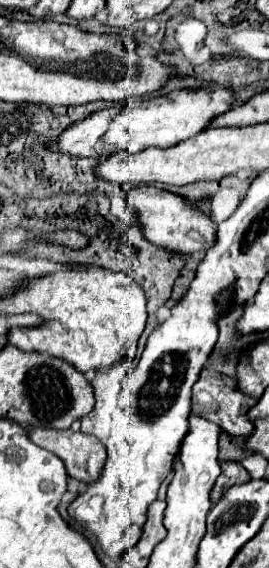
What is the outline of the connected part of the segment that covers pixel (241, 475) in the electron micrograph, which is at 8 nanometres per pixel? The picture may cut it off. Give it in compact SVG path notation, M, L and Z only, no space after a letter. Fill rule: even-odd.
M225 461L221 463L221 475L217 477L213 489L211 489L211 503L217 503L225 491L233 485L243 485L251 481L247 469L243 469L243 465L239 461Z

